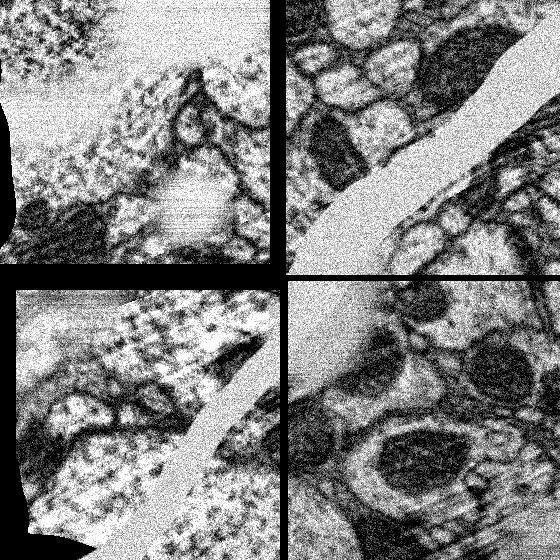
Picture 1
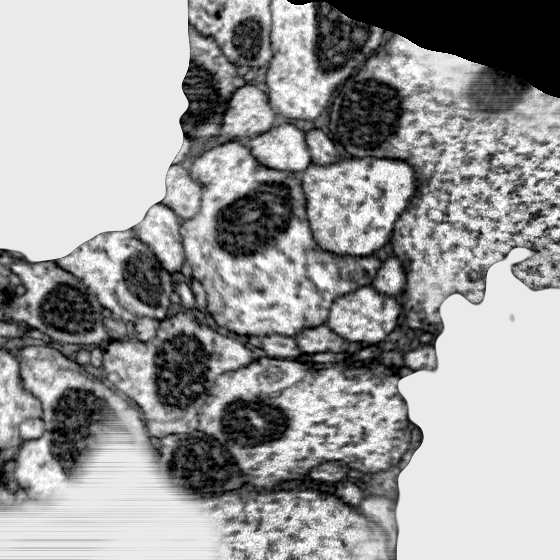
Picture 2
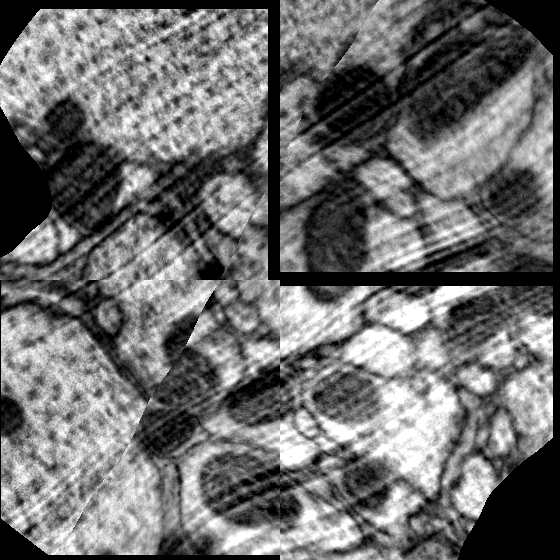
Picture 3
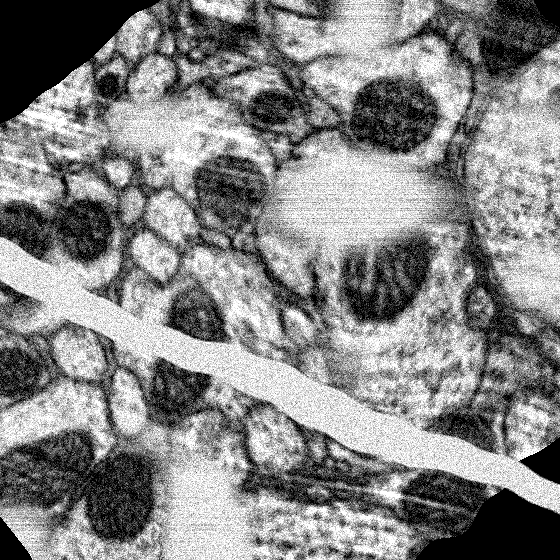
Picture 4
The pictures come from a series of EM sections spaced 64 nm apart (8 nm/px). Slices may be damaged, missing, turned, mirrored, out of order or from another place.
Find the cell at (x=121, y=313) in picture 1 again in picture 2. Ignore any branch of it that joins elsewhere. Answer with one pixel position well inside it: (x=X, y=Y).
(x=295, y=417)

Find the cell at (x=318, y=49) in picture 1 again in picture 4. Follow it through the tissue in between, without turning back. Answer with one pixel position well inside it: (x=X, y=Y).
(x=156, y=437)

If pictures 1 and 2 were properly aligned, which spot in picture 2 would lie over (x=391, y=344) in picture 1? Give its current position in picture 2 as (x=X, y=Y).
(x=169, y=345)

